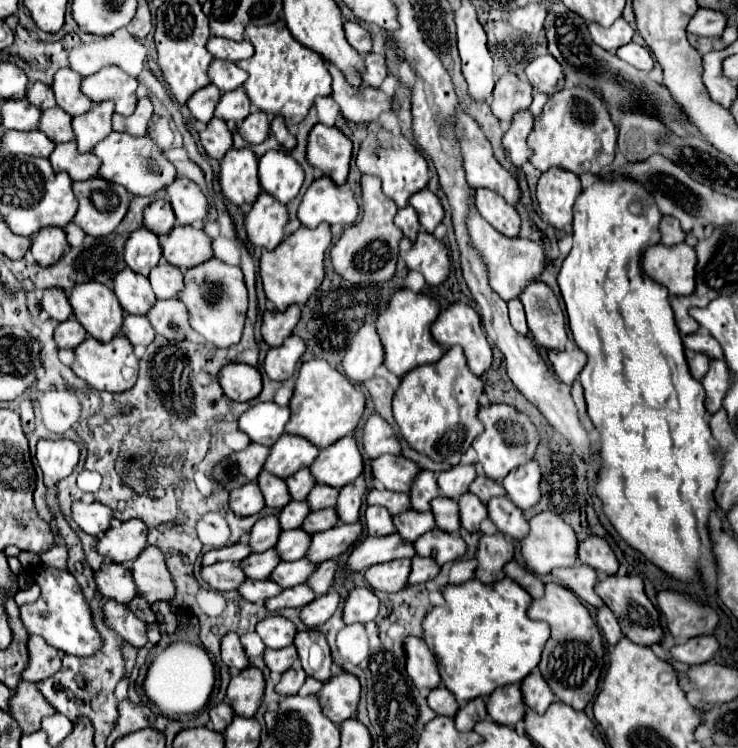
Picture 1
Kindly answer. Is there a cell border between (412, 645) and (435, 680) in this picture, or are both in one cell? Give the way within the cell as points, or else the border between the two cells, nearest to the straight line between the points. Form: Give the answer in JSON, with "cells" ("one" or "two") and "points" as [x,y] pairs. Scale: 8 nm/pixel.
{"cells":"one","points":[[426,660]]}

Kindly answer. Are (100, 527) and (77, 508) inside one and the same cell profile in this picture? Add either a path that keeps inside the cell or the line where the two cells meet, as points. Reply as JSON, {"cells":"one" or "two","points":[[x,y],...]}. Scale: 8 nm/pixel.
{"cells":"one","points":[[88,519]]}

